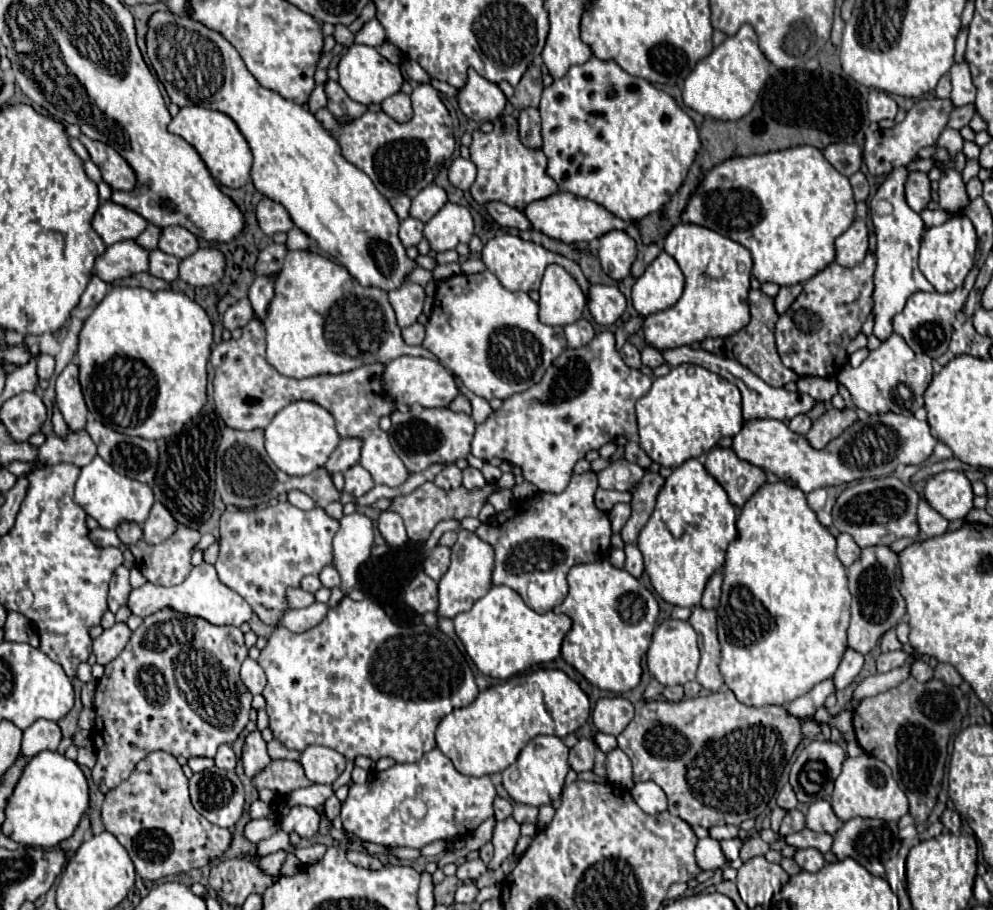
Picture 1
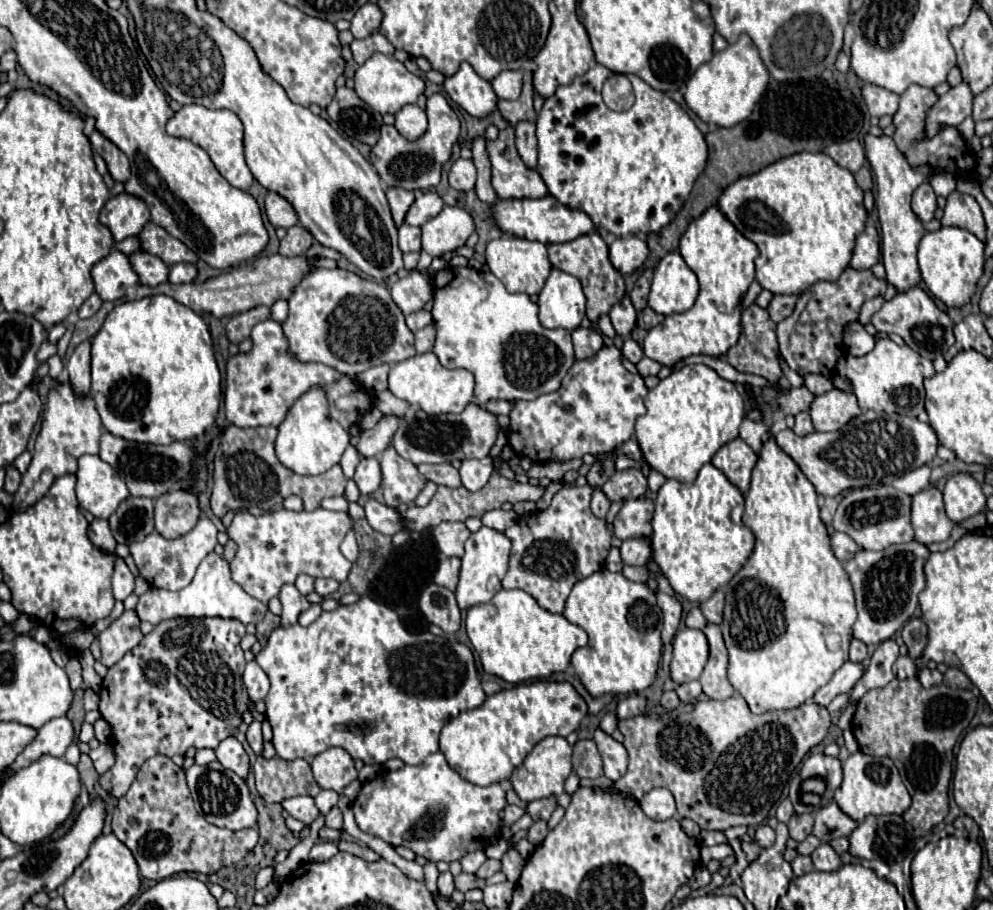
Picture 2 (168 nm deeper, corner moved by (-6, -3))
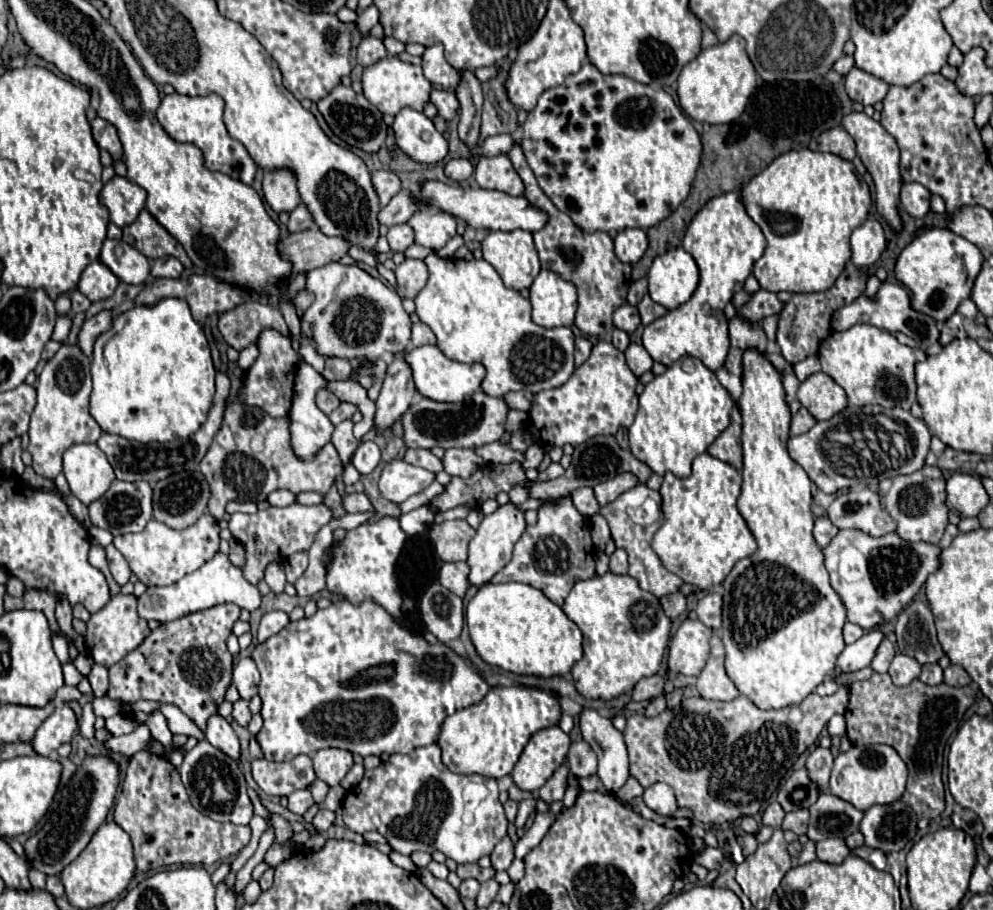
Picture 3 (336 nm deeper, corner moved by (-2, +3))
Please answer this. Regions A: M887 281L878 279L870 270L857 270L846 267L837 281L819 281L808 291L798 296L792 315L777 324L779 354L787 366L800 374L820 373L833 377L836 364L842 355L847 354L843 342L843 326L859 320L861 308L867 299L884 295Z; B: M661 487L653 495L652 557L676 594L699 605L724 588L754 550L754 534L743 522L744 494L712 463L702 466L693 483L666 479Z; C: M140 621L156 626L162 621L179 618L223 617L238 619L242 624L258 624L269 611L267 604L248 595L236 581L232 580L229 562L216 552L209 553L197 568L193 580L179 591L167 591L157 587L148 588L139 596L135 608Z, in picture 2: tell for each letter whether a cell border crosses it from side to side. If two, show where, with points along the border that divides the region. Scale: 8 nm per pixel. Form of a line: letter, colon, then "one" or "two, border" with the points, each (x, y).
A: one
B: one
C: one

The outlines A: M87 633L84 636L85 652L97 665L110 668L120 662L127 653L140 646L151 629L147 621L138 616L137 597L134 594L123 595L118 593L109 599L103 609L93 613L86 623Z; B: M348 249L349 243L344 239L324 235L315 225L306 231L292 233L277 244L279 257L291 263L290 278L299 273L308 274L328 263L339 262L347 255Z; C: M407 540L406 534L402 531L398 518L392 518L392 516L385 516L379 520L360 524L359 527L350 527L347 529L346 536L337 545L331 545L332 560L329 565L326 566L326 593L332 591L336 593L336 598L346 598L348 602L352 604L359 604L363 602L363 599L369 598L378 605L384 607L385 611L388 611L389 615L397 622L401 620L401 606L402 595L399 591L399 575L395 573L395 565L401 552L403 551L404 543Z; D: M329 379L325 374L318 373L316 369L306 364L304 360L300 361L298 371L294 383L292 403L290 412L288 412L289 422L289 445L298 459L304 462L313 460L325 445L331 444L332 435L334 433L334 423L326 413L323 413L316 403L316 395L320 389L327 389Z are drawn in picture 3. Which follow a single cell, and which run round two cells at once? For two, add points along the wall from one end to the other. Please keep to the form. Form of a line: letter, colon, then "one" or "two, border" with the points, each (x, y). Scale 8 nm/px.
A: one
B: one
C: one
D: one

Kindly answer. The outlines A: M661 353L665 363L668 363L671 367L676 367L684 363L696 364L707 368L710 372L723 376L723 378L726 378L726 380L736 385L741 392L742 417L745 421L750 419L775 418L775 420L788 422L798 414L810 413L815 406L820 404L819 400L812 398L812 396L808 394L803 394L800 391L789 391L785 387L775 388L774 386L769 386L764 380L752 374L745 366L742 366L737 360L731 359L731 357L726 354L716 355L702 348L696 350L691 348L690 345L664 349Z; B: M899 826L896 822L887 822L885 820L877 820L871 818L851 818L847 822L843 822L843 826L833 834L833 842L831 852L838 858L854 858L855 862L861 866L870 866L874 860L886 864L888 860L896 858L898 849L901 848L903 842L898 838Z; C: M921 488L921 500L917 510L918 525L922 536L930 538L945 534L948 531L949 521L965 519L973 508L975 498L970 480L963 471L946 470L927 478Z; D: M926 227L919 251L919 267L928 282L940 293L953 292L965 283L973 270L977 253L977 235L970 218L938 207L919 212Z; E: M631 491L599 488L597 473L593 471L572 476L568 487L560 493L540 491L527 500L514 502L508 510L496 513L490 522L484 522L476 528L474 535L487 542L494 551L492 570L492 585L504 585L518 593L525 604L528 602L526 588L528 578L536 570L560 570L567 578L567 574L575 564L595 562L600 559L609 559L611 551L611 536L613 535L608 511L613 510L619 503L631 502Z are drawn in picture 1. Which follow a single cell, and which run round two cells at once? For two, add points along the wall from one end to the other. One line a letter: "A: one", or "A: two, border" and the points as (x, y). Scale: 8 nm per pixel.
A: one
B: one
C: two, border (921, 498), (935, 509), (949, 520)
D: two, border (954, 215), (938, 225), (926, 228)
E: two, border (599, 488), (595, 492), (594, 502), (607, 513)

